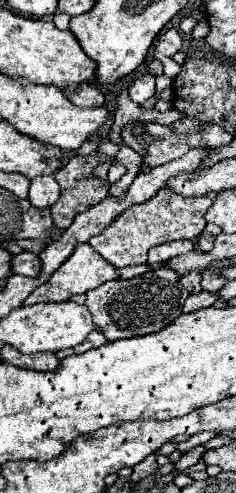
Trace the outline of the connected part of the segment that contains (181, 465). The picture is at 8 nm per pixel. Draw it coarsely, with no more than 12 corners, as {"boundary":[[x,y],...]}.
{"boundary":[[204,445],[182,453],[176,469],[196,465],[206,453]]}

